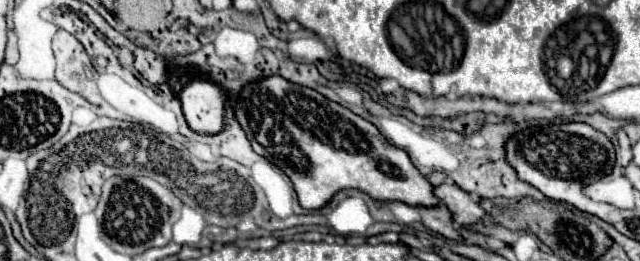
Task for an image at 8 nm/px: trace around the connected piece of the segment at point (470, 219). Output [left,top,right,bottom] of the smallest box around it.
[433,184,483,226]

